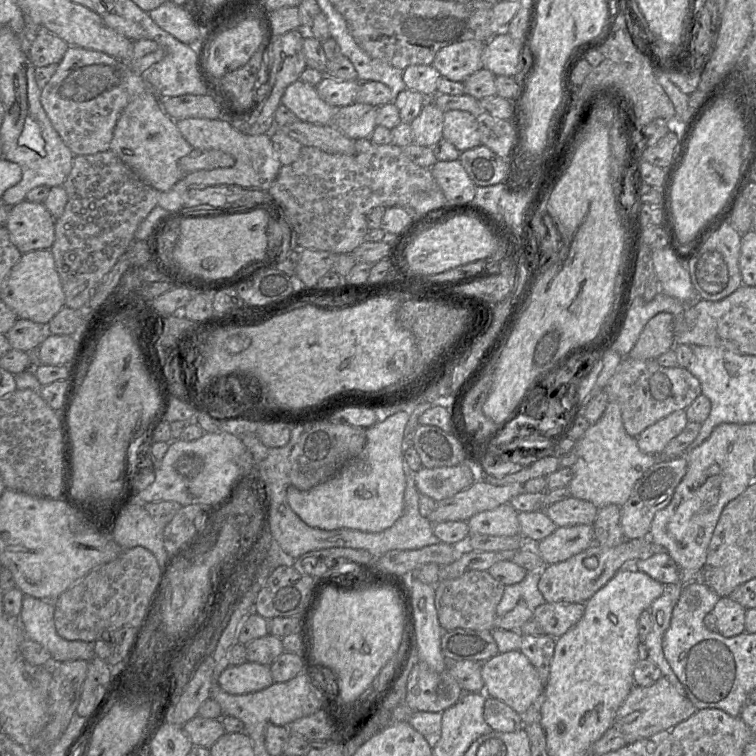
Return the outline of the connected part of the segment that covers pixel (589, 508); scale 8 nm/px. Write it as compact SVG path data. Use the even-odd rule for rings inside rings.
M570 496L546 507L545 513L558 527L593 525L598 508L590 501Z

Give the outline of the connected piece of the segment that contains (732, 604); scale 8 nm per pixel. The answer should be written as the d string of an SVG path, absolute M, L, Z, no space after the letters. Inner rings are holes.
M721 597L712 611L717 618L718 633L734 637L745 632L746 610L730 597Z

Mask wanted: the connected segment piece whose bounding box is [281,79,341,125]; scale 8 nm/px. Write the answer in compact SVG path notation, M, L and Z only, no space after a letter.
M300 79L286 88L281 104L290 109L299 120L322 125L330 123L335 108L341 108L326 103L319 97L316 86Z

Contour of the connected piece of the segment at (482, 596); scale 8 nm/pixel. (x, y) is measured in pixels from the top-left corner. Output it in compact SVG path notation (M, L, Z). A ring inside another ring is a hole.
M486 570L469 571L457 578L439 581L435 585L435 607L442 631L464 628L492 632L497 616L496 608L502 599L504 588L505 585Z

